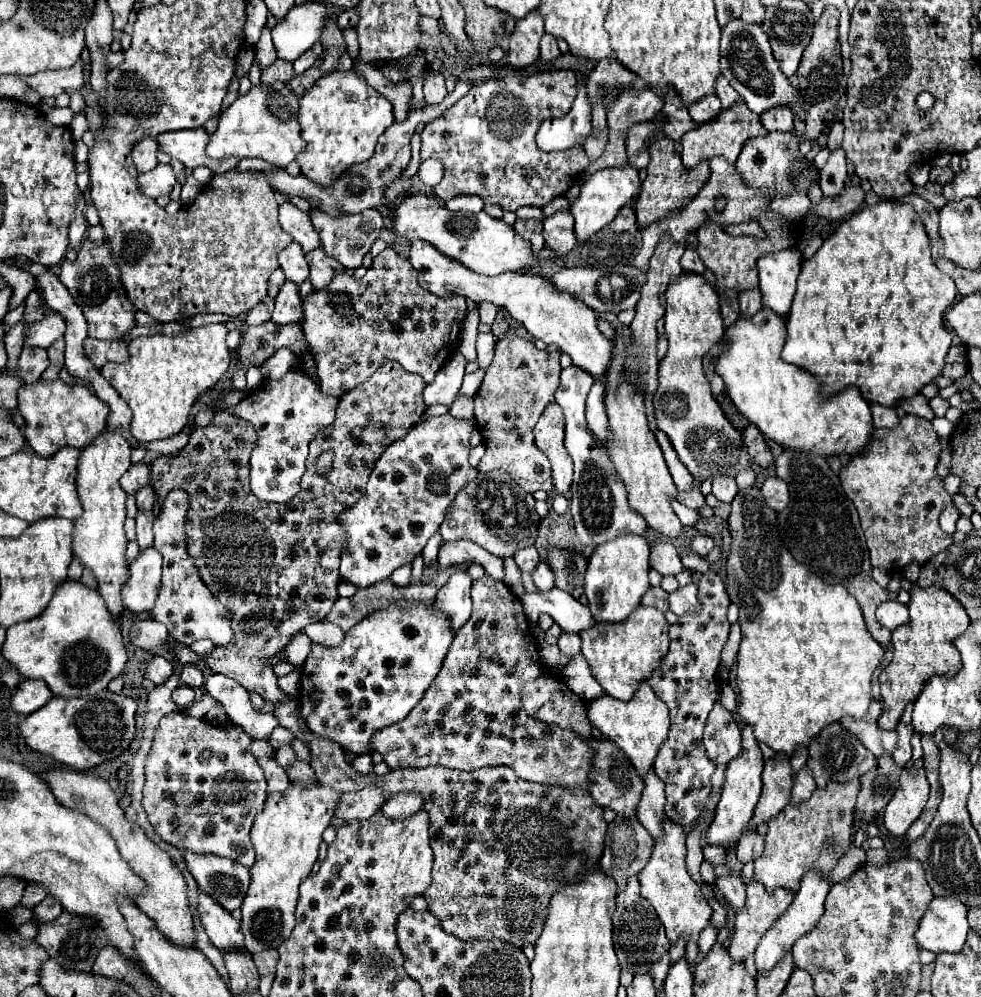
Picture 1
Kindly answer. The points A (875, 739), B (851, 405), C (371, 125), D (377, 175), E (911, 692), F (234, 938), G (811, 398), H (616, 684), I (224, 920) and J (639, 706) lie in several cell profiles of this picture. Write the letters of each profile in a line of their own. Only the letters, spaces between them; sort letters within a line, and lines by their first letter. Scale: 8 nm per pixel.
A
B G
C
D
E
F I
H
J

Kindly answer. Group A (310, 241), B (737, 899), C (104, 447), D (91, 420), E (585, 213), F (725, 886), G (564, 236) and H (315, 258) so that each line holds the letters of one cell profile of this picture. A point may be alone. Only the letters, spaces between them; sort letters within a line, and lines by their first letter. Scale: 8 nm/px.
A
B F
C
D
E
G
H

